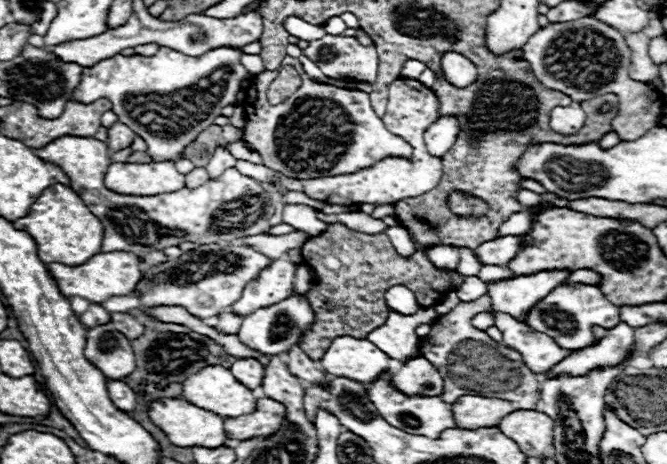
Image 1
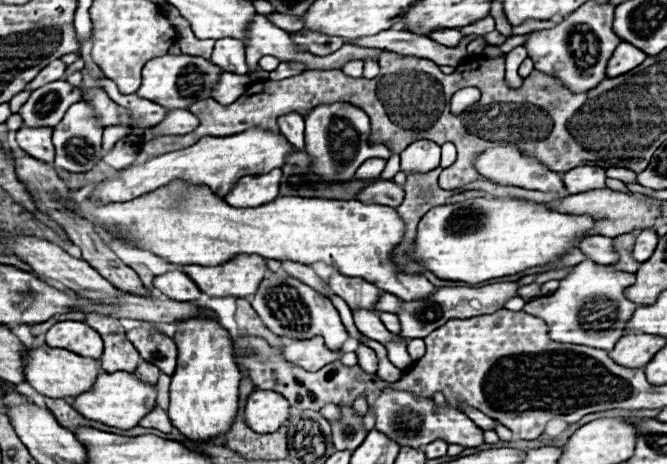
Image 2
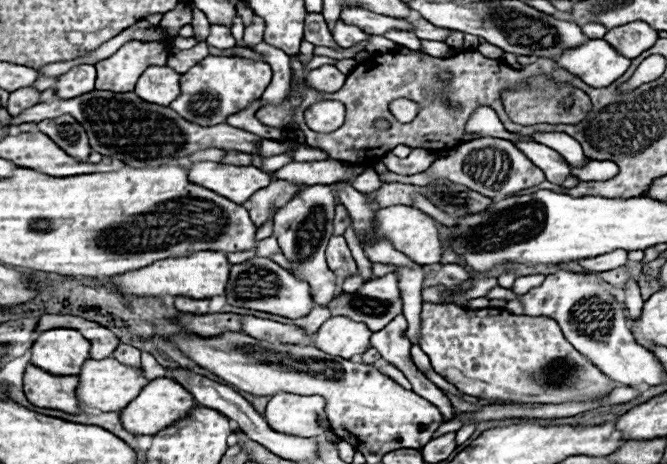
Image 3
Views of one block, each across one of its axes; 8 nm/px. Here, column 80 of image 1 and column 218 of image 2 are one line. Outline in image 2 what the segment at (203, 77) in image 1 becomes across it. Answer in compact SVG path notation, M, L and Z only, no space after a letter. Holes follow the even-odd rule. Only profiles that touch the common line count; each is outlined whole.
M222 72L218 82L214 84L210 96L214 100L218 100L220 104L232 104L234 100L238 100L238 96L242 96L246 92L248 84L250 84L250 78L246 74Z

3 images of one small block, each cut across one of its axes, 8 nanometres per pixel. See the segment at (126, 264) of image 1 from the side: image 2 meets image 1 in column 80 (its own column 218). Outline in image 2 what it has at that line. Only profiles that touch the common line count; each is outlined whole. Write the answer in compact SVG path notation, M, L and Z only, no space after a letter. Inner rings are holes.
M234 256L220 266L186 264L180 270L210 298L246 298L256 292L268 268L262 256Z

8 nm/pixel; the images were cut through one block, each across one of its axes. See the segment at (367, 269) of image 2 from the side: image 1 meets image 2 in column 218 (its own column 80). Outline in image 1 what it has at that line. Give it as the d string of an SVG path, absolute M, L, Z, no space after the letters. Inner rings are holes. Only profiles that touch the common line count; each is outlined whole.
M54 184L46 188L40 198L32 204L28 216L14 222L14 228L24 230L30 234L38 246L38 258L44 264L60 262L66 266L78 266L90 260L94 254L100 252L104 226L102 222L86 208L84 200L80 196L62 184Z

